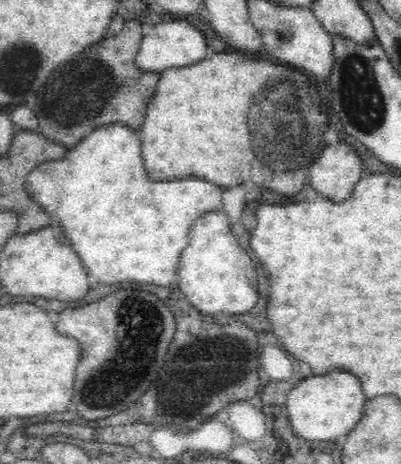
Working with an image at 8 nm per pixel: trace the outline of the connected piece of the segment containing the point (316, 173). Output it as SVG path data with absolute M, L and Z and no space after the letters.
M328 144L306 172L306 182L330 202L342 202L350 196L355 182L363 175L361 159L353 146Z

